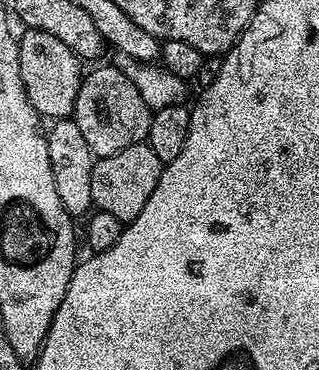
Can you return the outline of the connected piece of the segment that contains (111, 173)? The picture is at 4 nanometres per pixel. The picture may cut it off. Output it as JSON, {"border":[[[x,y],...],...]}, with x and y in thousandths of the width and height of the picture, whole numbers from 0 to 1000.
{"border":[[[461,386],[386,397],[386,408],[361,408],[361,419],[307,424],[295,432],[285,462],[285,538],[307,568],[335,581],[361,581],[386,603],[401,603],[448,570],[461,538],[473,538],[473,516],[486,516],[486,495],[498,495],[511,441],[486,408]]]}

